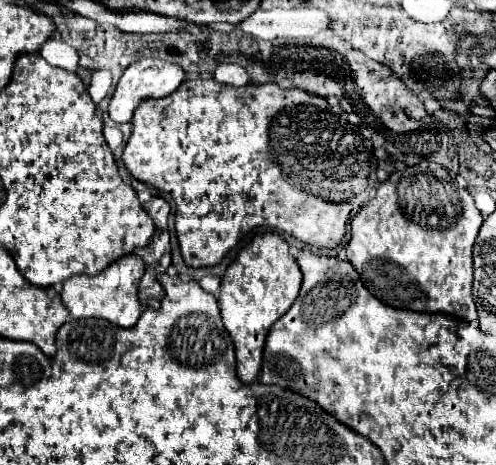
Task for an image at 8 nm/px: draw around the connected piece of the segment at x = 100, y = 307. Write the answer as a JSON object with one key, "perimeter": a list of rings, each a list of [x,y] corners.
{"perimeter":[[[125,255],[113,261],[103,273],[95,277],[71,277],[63,283],[61,301],[69,309],[73,319],[99,317],[107,319],[119,327],[131,327],[141,315],[141,305],[137,299],[137,287],[145,273],[145,265],[137,255]]]}

